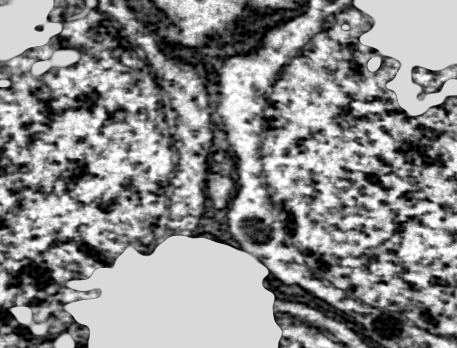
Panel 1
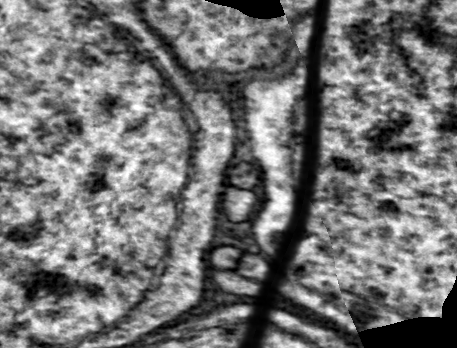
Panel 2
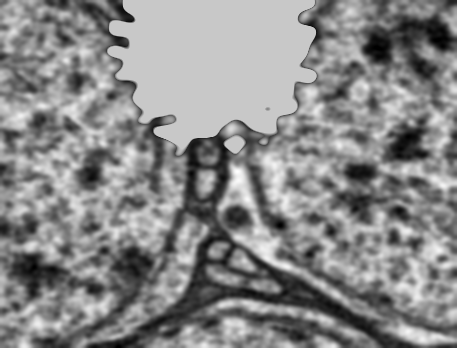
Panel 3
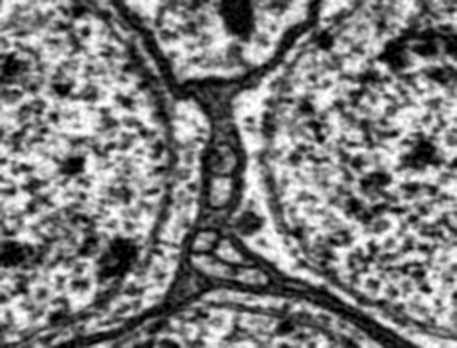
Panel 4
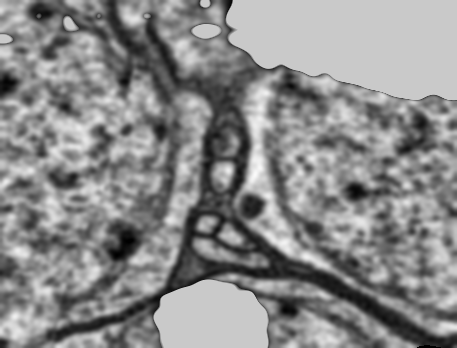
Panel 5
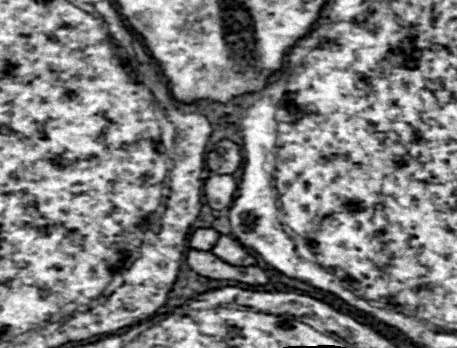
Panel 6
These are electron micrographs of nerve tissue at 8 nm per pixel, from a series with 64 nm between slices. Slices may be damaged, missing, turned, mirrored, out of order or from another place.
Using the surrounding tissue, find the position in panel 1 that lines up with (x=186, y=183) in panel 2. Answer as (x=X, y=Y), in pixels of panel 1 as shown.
(x=172, y=171)

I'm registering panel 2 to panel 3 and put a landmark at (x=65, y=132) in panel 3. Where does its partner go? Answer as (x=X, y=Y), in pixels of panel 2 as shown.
(x=69, y=137)

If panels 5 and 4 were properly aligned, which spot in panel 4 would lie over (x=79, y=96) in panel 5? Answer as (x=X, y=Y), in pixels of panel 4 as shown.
(x=82, y=80)

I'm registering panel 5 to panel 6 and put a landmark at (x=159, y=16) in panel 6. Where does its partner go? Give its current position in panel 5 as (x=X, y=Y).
(x=162, y=0)

